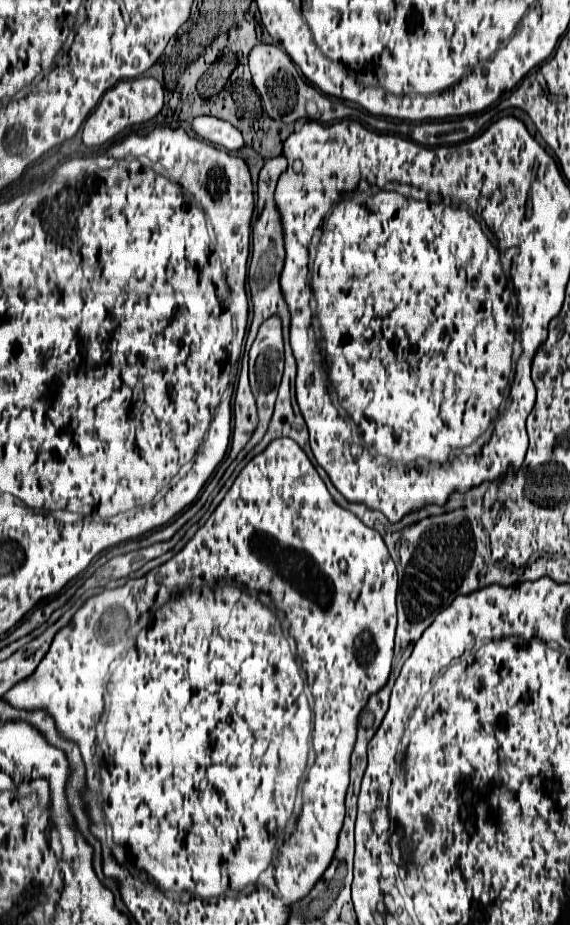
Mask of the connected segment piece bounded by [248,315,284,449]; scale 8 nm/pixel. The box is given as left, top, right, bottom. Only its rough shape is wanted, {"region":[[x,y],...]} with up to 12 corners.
{"region":[[278,315],[260,325],[250,349],[250,385],[260,423],[256,447],[272,419],[284,371]]}

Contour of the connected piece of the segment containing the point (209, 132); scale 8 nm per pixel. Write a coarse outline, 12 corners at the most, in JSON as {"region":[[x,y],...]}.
{"region":[[196,117],[192,129],[228,151],[244,145],[242,133],[218,117]]}

